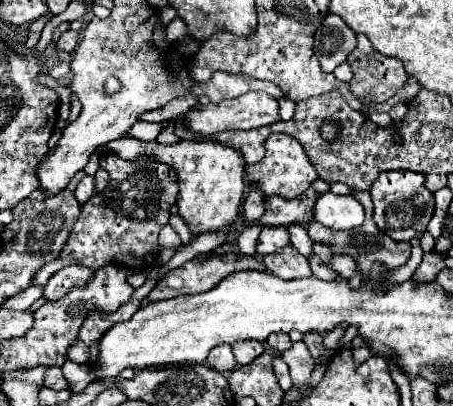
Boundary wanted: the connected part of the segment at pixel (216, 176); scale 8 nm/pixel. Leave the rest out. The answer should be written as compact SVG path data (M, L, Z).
M119 138L103 146L105 152L115 152L125 160L133 160L137 156L151 156L159 162L169 162L177 170L181 194L177 196L179 216L187 222L193 236L219 232L237 222L241 214L241 200L245 190L245 162L241 154L229 146L221 146L217 142L179 142L175 146L163 146L159 142L141 142L135 138Z

